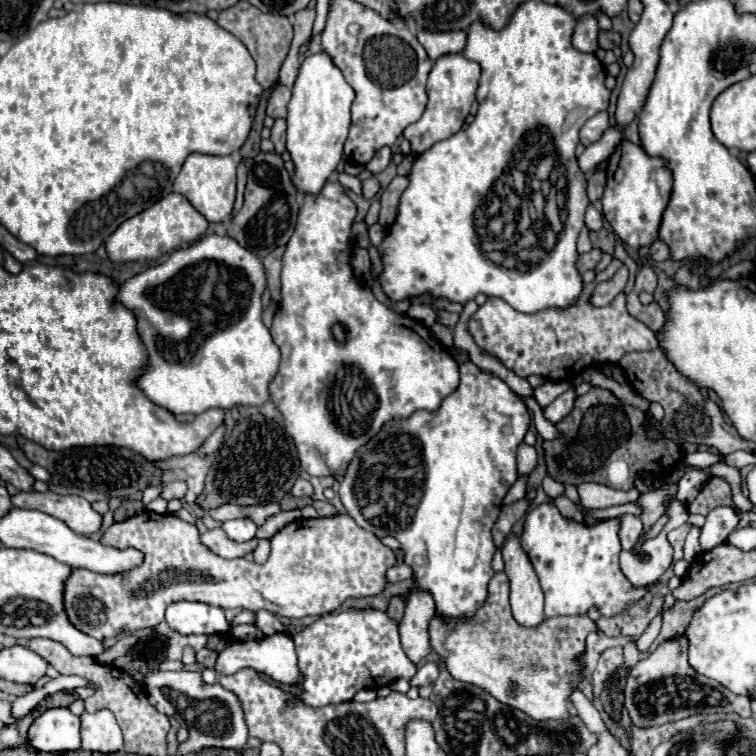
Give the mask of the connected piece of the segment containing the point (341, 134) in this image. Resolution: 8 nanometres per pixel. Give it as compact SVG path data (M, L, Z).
M328 53L308 55L292 87L292 99L288 103L288 153L292 155L296 173L294 185L302 193L318 193L328 177L336 171L342 159L342 147L350 127L350 105L354 101L354 89L344 81L342 71L332 63Z

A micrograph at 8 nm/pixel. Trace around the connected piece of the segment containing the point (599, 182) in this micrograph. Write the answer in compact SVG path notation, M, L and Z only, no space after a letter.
M596 169L594 175L588 179L588 199L596 203L602 197L604 187L606 187L606 173L604 169Z

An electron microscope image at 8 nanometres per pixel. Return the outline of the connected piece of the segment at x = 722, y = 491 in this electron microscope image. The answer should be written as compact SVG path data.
M710 477L710 481L704 485L704 489L698 493L692 505L688 505L690 513L702 513L706 515L714 507L728 505L734 507L732 503L732 489L722 477Z

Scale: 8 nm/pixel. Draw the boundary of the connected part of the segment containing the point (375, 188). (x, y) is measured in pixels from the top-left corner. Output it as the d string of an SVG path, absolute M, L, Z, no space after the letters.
M368 177L362 181L362 197L372 199L380 191L380 183L374 177Z

